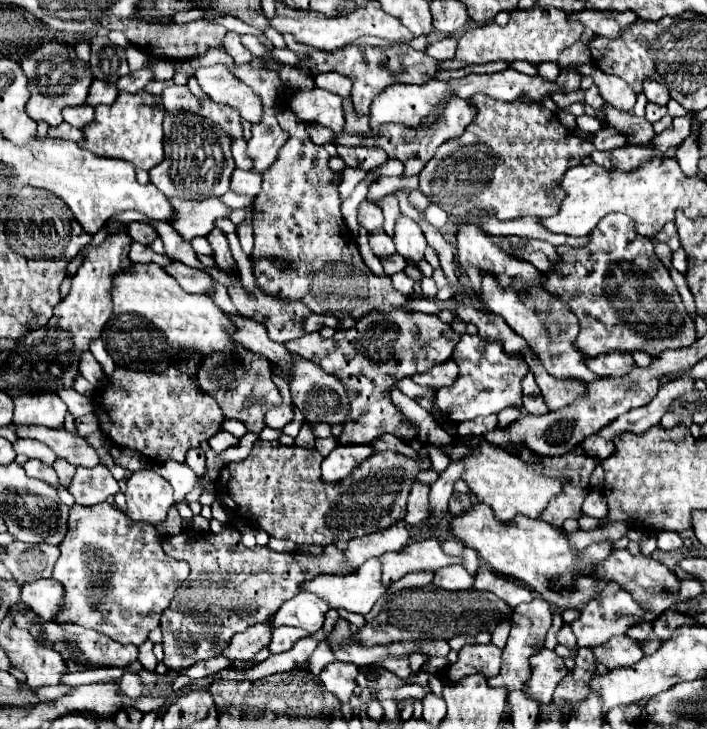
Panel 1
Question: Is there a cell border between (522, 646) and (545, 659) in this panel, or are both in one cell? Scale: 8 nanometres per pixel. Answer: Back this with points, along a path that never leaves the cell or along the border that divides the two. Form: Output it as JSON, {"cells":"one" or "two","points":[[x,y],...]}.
{"cells":"two","points":[[525,690],[527,681],[530,679],[531,676],[529,659],[533,657],[534,654],[537,654],[543,647]]}

